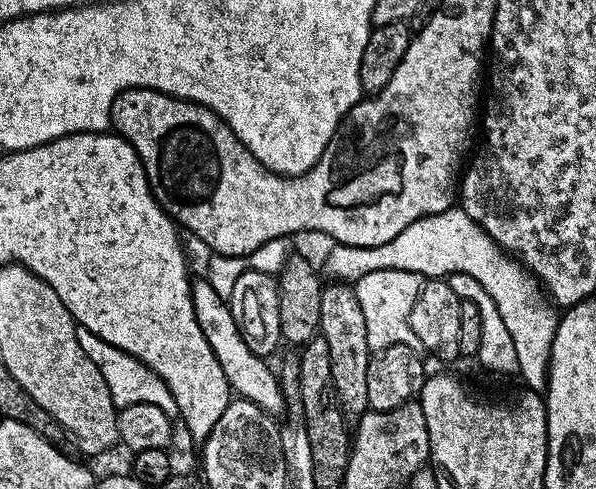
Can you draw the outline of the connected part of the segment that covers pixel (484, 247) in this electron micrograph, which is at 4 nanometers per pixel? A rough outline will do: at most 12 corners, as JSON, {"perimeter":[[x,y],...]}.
{"perimeter":[[462,207],[381,246],[335,244],[327,272],[477,278],[513,337],[518,375],[547,387],[556,309]]}

